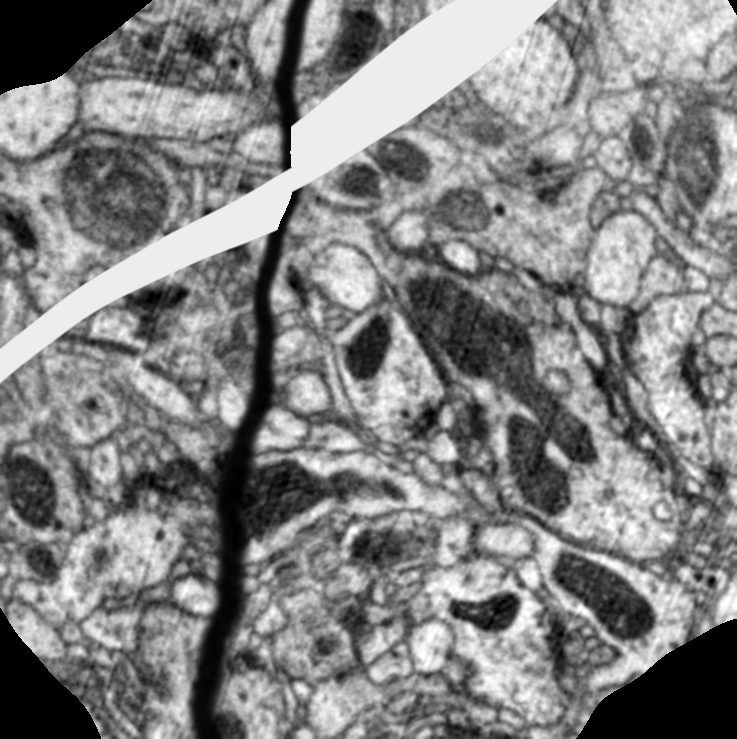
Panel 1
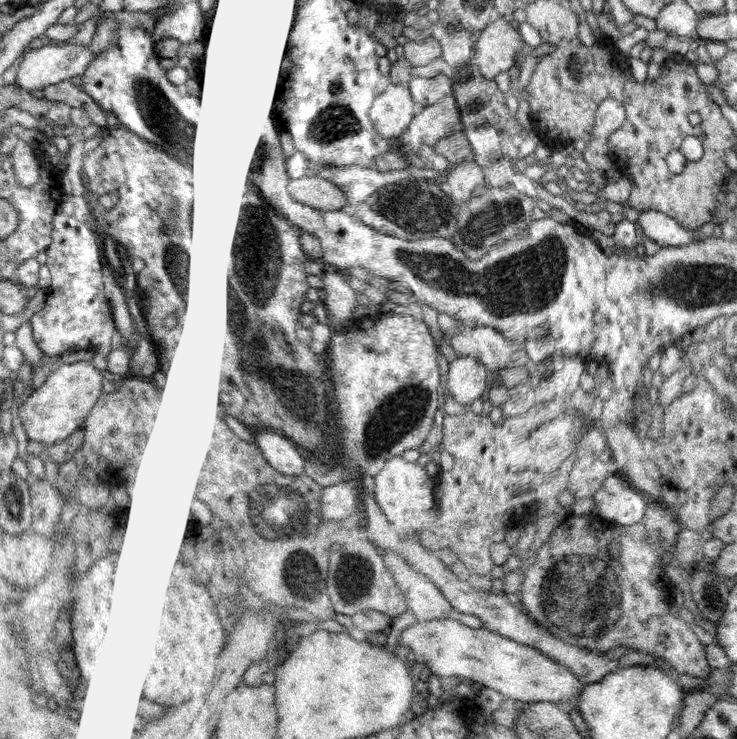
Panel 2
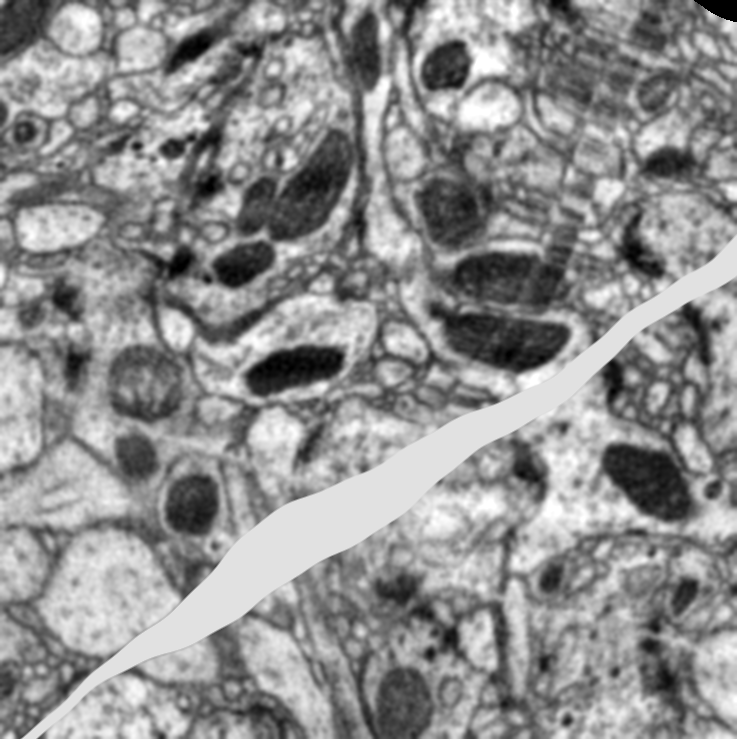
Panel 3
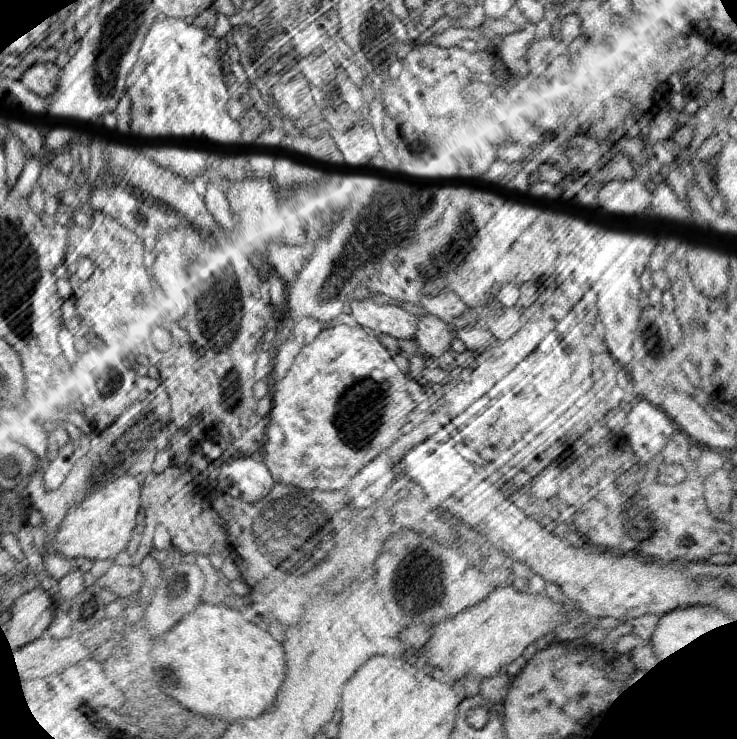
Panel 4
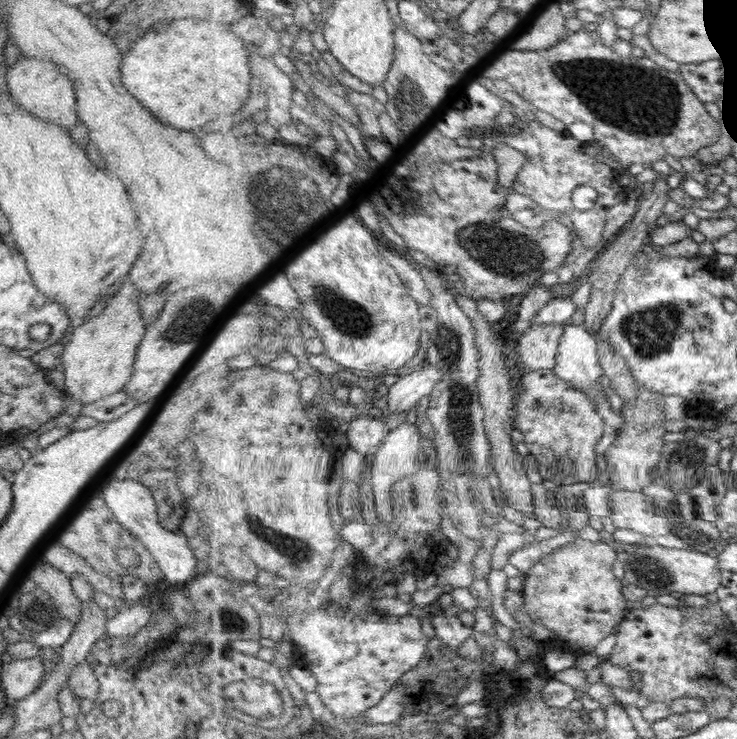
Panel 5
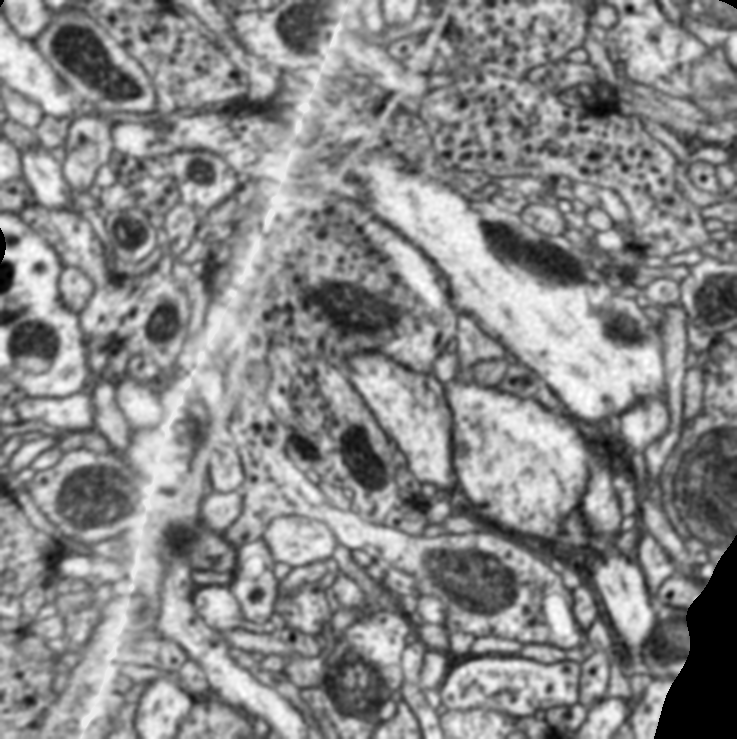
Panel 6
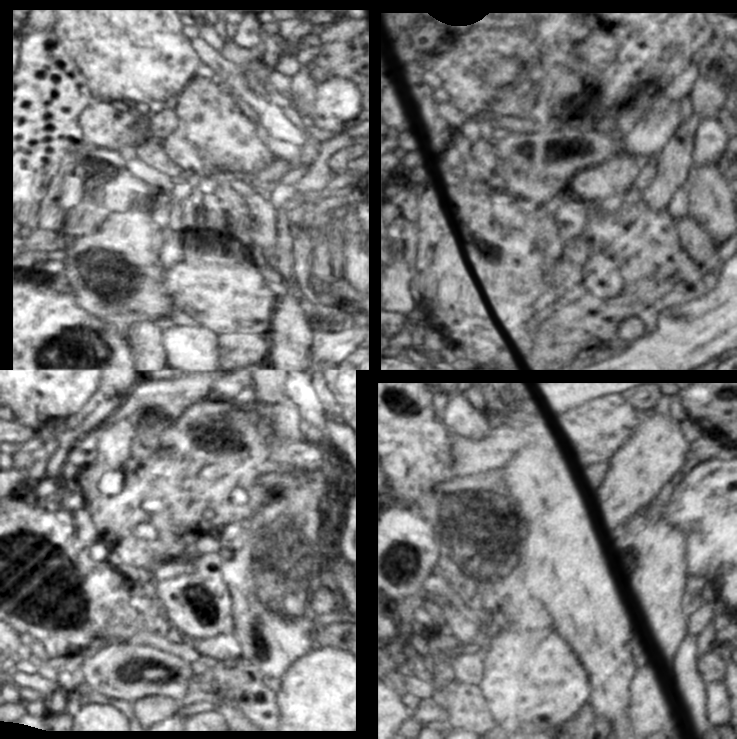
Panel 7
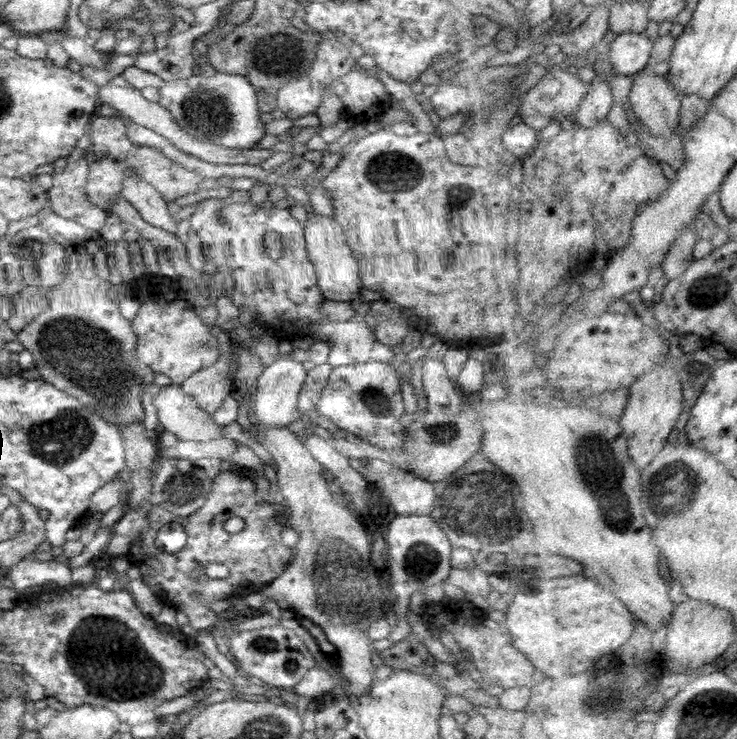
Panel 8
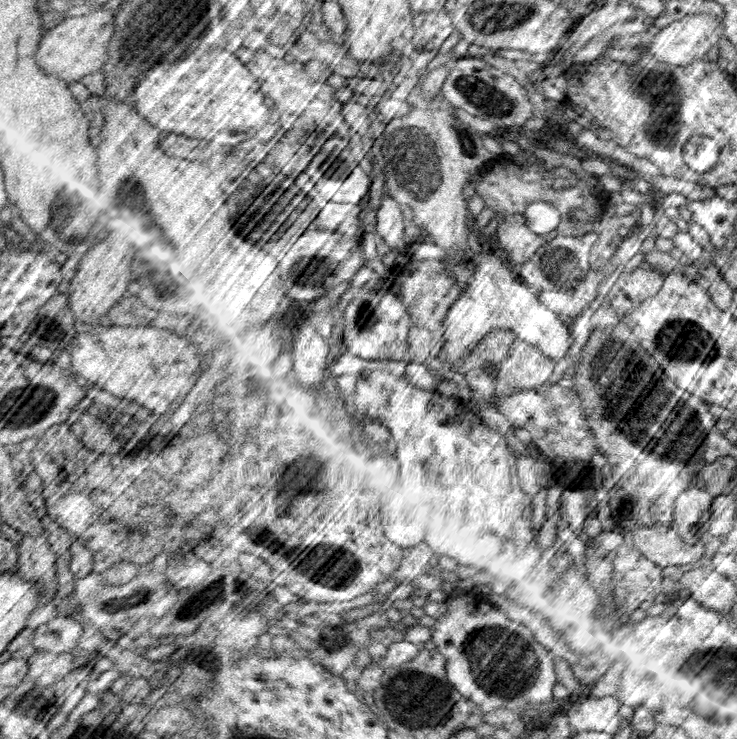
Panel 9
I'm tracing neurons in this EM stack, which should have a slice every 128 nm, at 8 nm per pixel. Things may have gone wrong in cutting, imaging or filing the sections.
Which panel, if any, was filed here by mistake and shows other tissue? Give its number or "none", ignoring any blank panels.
6

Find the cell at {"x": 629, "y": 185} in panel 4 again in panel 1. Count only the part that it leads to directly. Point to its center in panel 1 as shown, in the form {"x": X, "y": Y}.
{"x": 195, "y": 597}

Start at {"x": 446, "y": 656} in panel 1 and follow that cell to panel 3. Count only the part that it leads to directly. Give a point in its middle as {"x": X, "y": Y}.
{"x": 486, "y": 106}

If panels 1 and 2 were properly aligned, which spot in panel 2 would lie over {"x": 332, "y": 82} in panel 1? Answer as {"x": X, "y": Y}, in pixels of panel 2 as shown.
{"x": 322, "y": 613}

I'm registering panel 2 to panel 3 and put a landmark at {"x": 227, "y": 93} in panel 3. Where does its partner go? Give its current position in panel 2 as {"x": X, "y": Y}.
{"x": 78, "y": 209}

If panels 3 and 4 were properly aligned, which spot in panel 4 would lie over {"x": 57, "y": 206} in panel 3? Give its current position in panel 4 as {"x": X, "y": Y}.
{"x": 103, "y": 494}

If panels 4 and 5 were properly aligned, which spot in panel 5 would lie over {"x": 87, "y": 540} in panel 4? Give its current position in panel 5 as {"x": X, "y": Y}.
{"x": 347, "y": 23}

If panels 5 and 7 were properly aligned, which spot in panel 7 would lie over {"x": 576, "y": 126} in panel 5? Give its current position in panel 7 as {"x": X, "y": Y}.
{"x": 95, "y": 560}

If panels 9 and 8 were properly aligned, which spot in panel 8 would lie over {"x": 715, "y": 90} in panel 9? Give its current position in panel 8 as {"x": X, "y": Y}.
{"x": 55, "y": 679}

